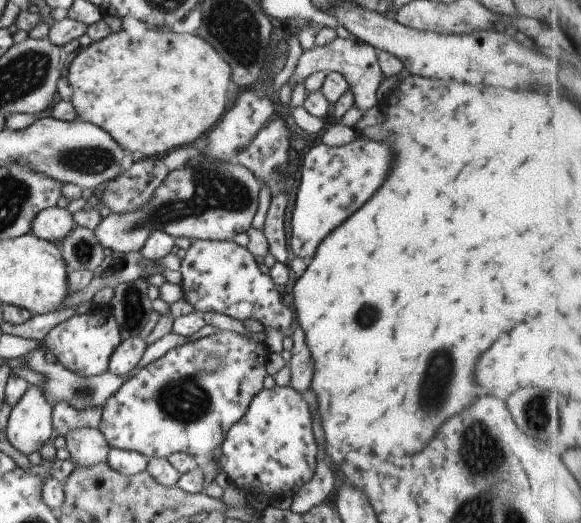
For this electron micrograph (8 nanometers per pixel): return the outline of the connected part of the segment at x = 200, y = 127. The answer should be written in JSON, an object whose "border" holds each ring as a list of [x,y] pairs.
{"border":[[[123,16],[121,21],[121,31],[111,33],[103,40],[92,42],[88,47],[84,47],[75,56],[69,66],[69,70],[67,70],[66,78],[71,84],[71,88],[73,88],[70,103],[73,105],[78,119],[102,128],[113,137],[113,140],[122,149],[131,155],[135,154],[136,157],[162,157],[174,148],[193,144],[198,138],[205,136],[219,122],[219,119],[222,118],[223,113],[227,110],[227,104],[231,100],[232,93],[232,90],[229,90],[229,84],[230,86],[233,85],[229,64],[215,52],[215,48],[211,48],[205,40],[201,40],[201,37],[197,35],[191,36],[189,33],[173,32],[173,26],[171,28],[156,28],[156,30],[153,30],[146,27],[143,22],[139,22],[137,18],[133,18],[133,16]]]}

